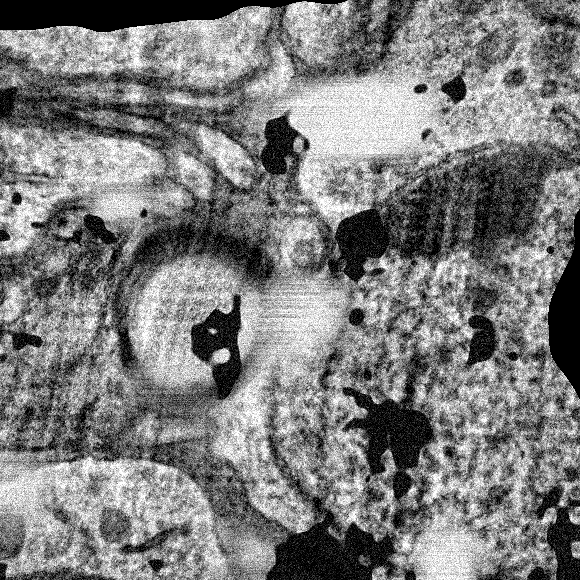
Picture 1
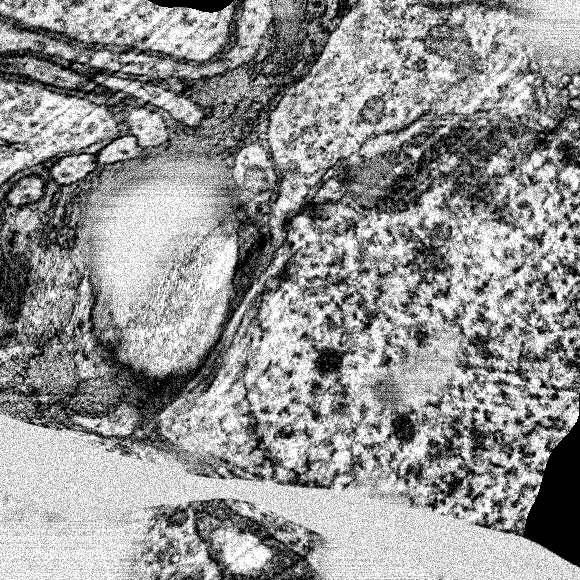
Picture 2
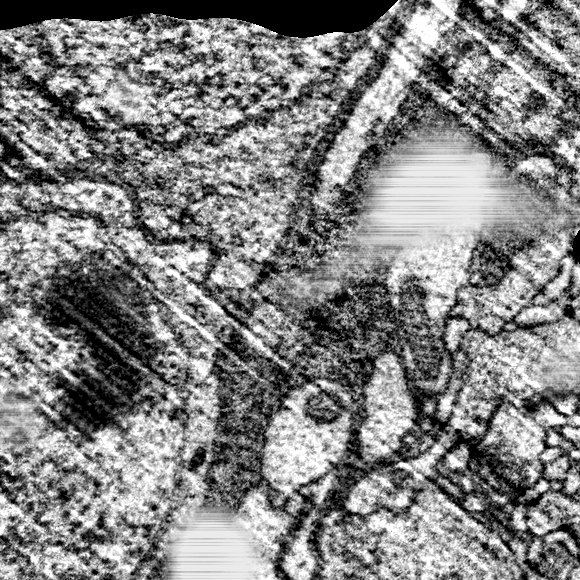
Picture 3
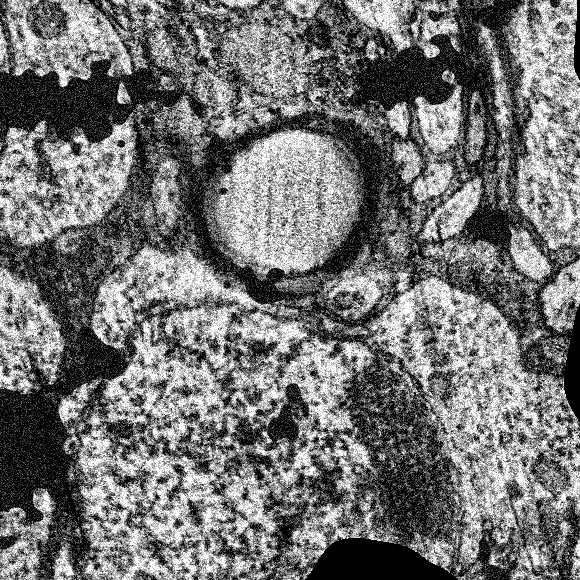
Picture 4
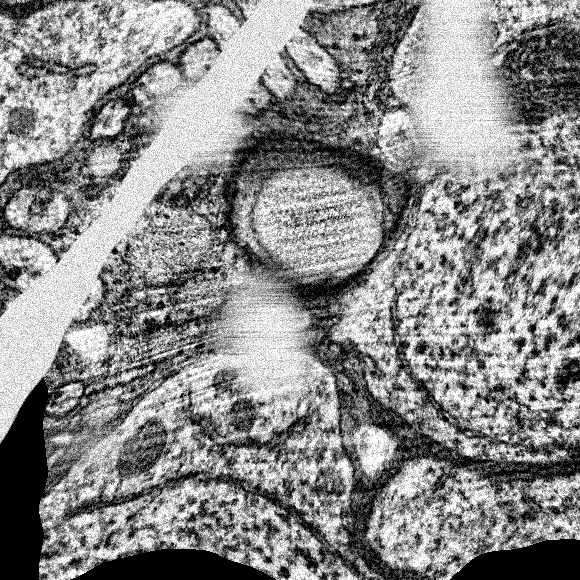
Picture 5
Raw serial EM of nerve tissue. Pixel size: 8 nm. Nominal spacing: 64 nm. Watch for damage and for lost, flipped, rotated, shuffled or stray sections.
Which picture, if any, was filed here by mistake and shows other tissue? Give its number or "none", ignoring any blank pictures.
3

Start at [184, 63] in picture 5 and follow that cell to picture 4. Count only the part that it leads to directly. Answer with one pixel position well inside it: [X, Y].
[409, 163]

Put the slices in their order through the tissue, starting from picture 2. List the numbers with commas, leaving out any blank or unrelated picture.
2, 5, 1, 4

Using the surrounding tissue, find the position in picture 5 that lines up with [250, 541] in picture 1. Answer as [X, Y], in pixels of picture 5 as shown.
[368, 434]

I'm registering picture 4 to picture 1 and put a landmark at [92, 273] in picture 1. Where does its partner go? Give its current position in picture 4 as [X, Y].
[334, 80]

